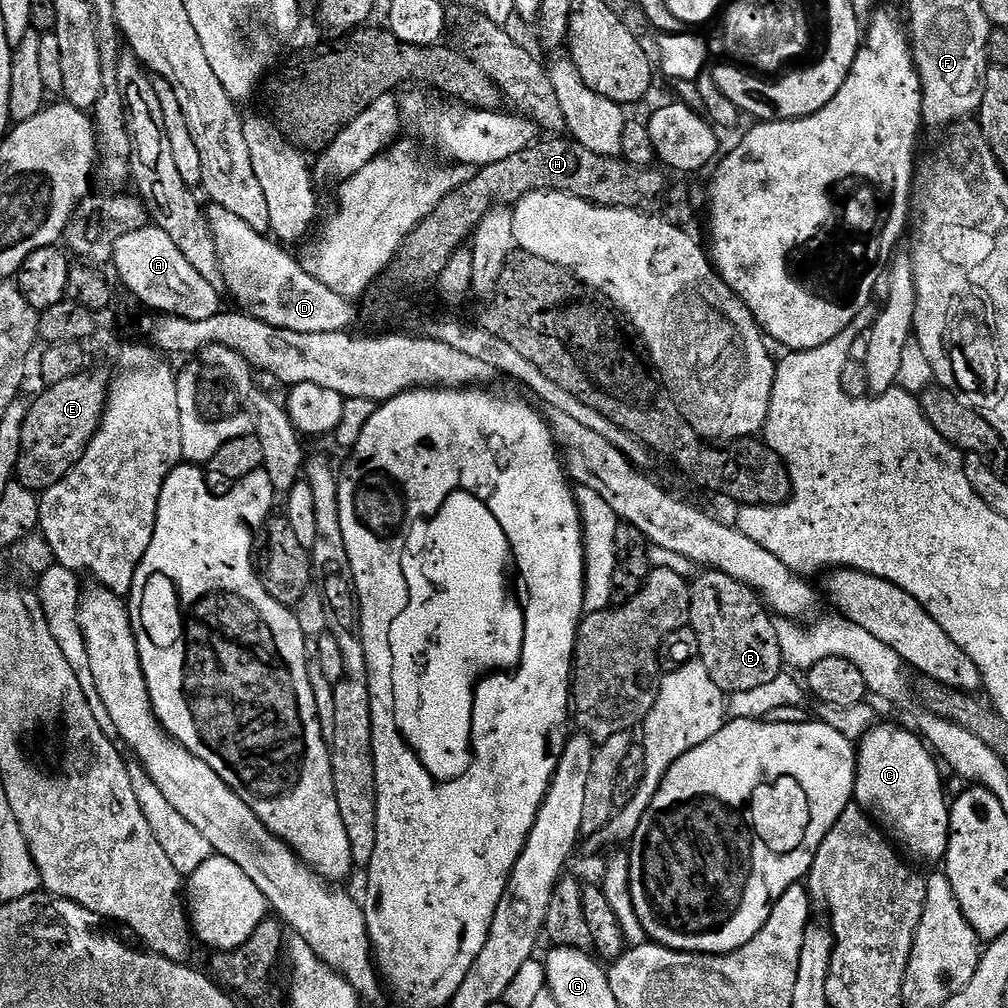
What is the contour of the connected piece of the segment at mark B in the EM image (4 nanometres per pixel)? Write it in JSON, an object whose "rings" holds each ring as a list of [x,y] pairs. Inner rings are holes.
{"rings":[[[701,572],[704,573],[696,581],[693,579],[689,587],[688,623],[694,634],[698,634],[699,661],[705,664],[714,686],[731,694],[774,682],[774,678],[785,671],[786,665],[773,613],[757,593],[724,572]]]}

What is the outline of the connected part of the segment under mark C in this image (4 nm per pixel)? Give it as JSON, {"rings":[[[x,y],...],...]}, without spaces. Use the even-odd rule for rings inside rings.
{"rings":[[[880,722],[864,735],[856,754],[854,800],[909,861],[939,865],[948,853],[950,800],[944,797],[944,780],[940,777],[937,757],[912,732]]]}

